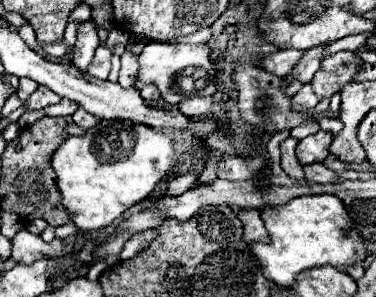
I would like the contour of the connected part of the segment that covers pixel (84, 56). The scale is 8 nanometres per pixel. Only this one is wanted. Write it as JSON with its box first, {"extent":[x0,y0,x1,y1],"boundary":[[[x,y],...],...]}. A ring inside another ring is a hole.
{"extent":[72,20,100,72],"boundary":[[[92,20],[84,22],[78,28],[78,40],[76,40],[74,58],[72,58],[72,64],[80,72],[86,72],[86,68],[90,66],[90,60],[92,60],[94,50],[96,50],[98,44],[100,44],[100,40],[98,40],[98,34],[96,34],[96,24]]]}

